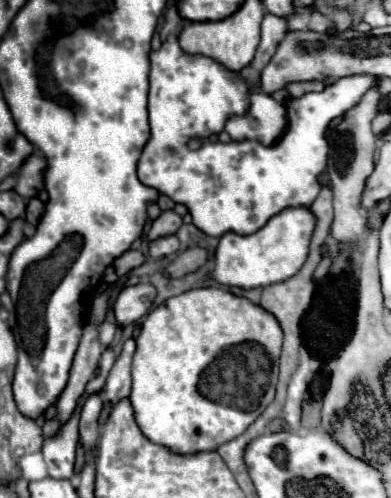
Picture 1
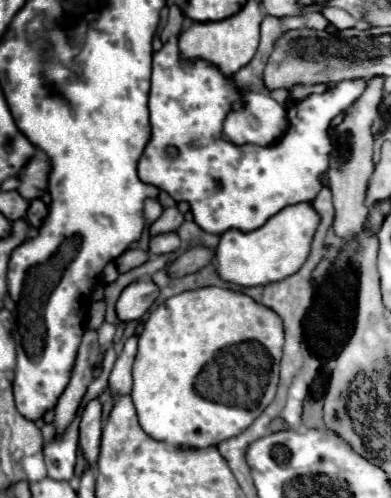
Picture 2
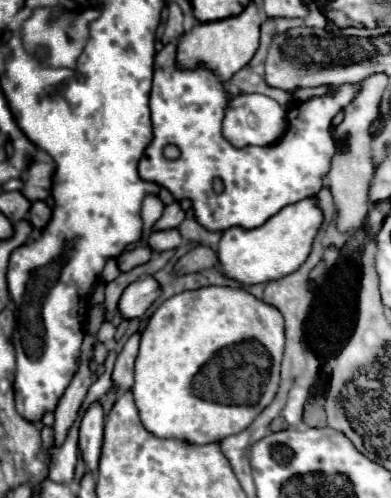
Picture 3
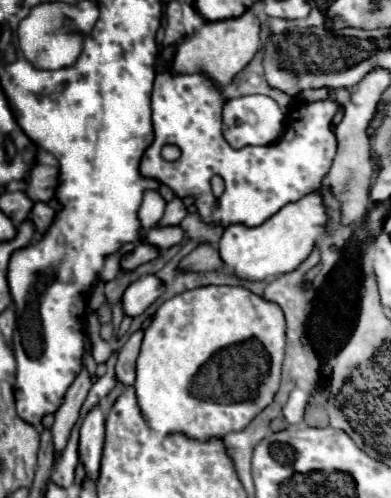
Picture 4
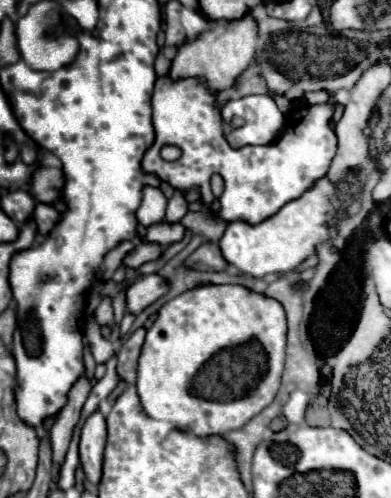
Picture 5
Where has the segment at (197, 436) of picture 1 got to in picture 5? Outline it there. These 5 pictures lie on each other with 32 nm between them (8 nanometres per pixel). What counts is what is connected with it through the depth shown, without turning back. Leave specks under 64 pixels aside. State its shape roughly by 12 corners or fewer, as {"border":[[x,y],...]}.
{"border":[[230,284],[168,300],[136,380],[200,438],[274,400],[286,316]]}

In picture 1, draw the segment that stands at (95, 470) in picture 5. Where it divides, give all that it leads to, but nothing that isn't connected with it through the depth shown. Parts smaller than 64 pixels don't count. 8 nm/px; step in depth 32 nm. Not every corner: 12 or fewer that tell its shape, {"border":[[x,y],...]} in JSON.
{"border":[[100,394],[88,396],[80,412],[80,440],[96,454]]}

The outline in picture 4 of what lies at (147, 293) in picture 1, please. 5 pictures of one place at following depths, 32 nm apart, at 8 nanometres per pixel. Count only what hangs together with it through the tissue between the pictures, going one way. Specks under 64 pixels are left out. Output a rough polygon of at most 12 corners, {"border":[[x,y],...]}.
{"border":[[156,276],[132,282],[124,296],[124,314],[134,318],[164,292]]}

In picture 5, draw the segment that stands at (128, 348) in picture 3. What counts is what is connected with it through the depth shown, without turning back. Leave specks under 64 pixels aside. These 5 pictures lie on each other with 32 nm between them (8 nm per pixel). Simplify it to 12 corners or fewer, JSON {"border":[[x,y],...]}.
{"border":[[138,328],[122,344],[118,376],[128,384],[136,382],[144,328]]}

